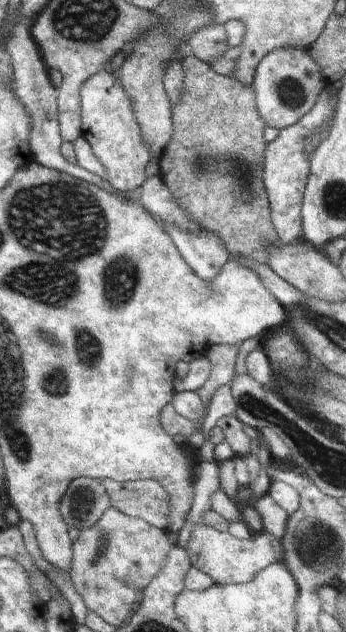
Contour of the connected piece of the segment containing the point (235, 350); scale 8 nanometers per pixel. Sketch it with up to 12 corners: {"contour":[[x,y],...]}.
{"contour":[[212,345],[207,349],[211,375],[198,389],[203,407],[213,393],[234,380],[239,346]]}

